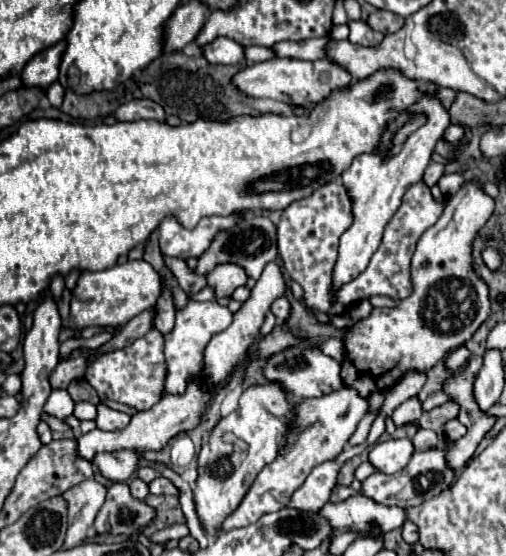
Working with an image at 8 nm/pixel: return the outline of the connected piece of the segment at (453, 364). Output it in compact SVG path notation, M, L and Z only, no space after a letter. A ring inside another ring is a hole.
M458 347L456 351L452 351L446 357L446 365L450 367L450 371L456 371L458 367L462 367L466 363L466 357L470 357L470 351L466 347Z

